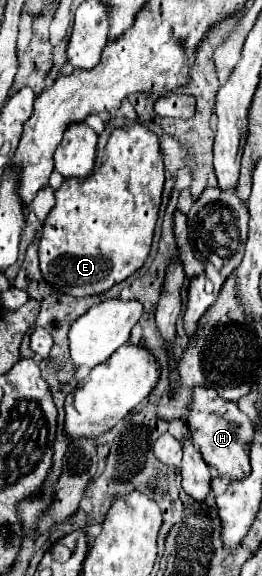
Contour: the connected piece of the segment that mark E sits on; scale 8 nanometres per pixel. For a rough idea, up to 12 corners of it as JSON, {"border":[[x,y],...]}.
{"border":[[112,131],[90,177],[64,179],[42,277],[100,295],[150,253],[164,189],[158,137]]}

